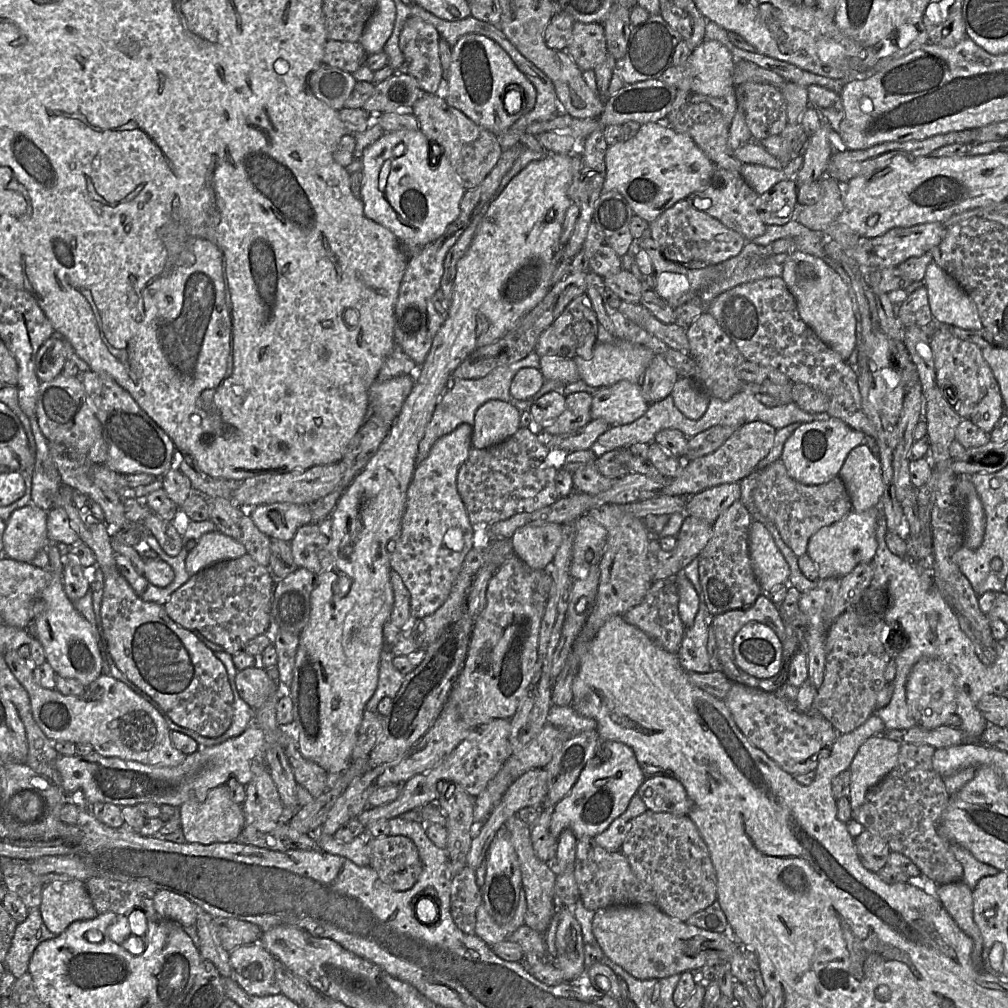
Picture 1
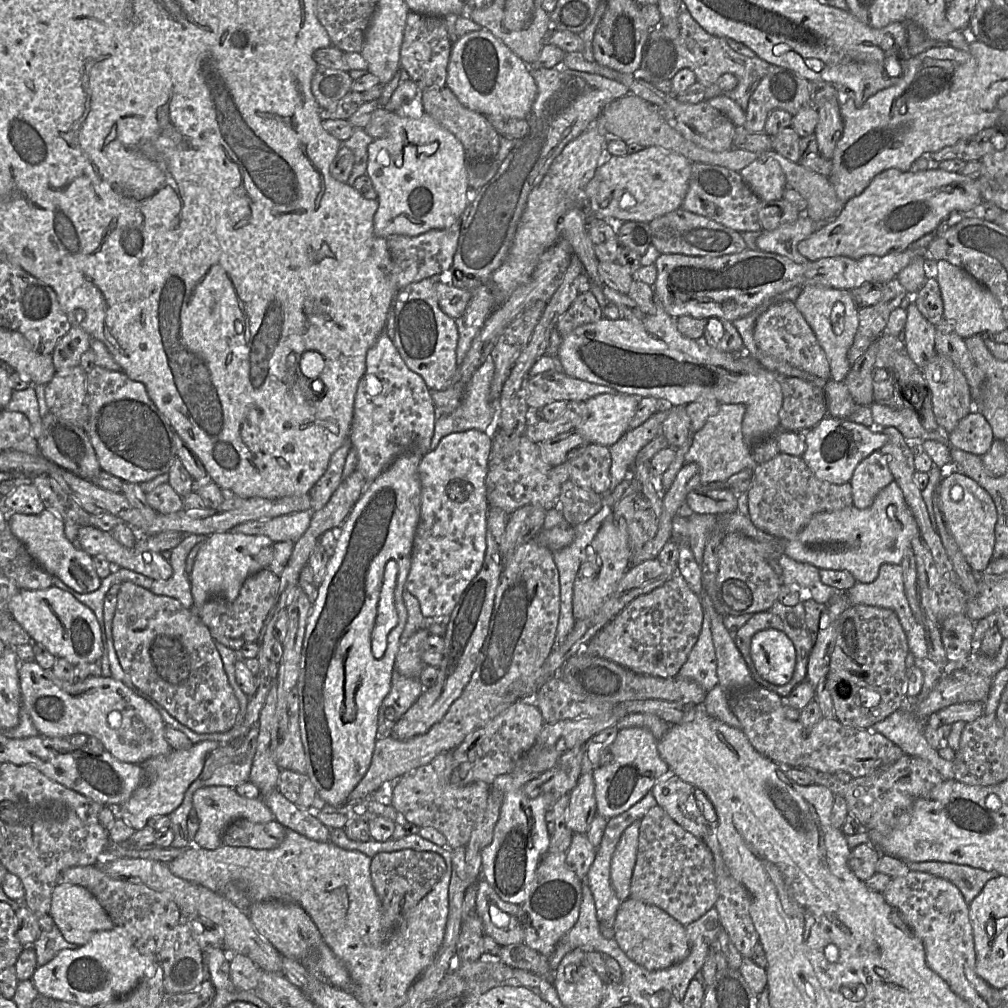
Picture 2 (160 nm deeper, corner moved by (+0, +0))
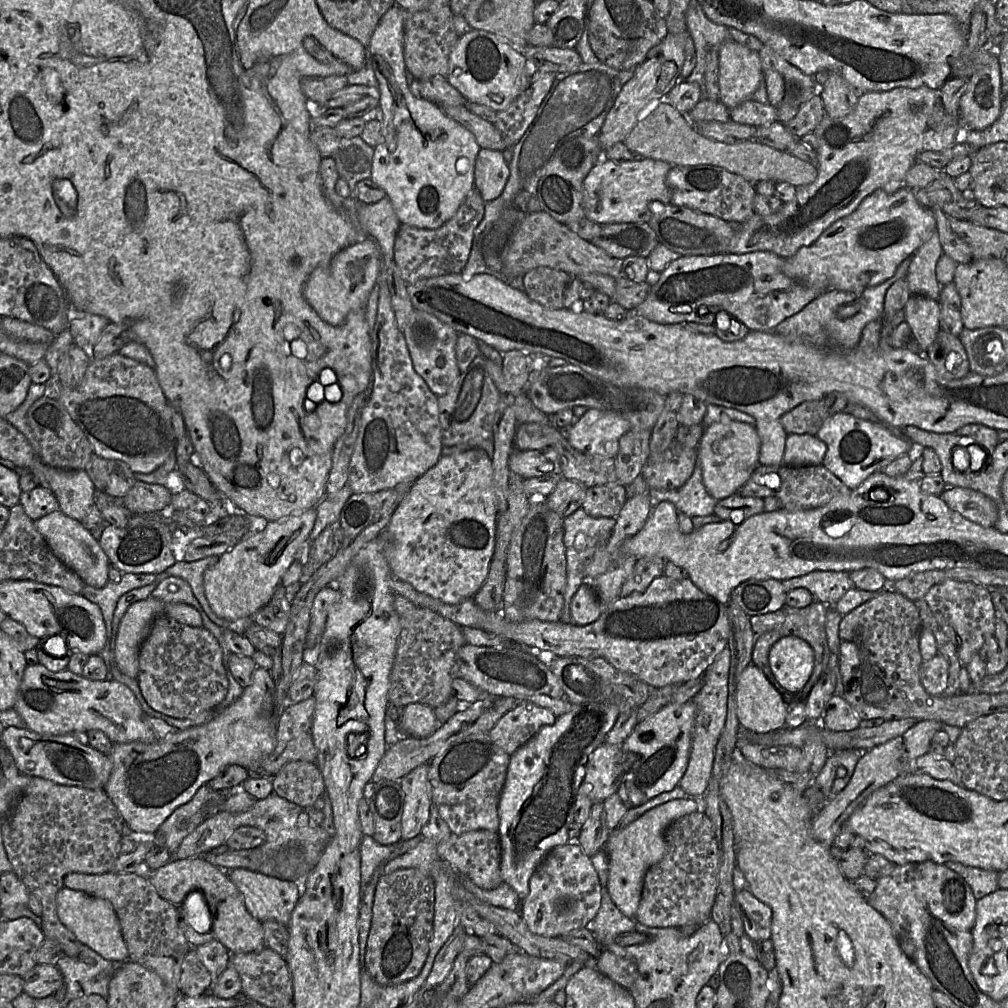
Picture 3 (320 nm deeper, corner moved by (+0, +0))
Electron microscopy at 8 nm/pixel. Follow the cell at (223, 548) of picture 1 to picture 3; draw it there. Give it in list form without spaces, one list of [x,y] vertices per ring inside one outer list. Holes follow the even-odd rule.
[[[315,508],[296,513],[282,521],[270,521],[257,533],[239,540],[234,547],[218,557],[218,561],[204,573],[203,584],[205,596],[213,612],[225,619],[248,617],[266,606],[272,599],[276,589],[282,584],[282,577],[295,560],[305,564],[310,548],[310,533],[317,518]]]

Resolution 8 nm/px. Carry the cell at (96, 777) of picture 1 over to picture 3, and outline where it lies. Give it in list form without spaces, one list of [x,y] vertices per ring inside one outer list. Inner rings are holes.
[[[7,727],[2,738],[17,768],[30,777],[41,777],[67,786],[104,789],[113,768],[109,755],[81,744],[73,734],[41,734],[28,728]]]

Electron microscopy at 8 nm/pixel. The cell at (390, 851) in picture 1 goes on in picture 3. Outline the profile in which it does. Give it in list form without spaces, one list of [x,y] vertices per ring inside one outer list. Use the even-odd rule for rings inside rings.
[[[414,868],[382,875],[377,883],[365,964],[375,982],[391,986],[416,977],[426,961],[433,934],[435,885],[430,875]]]

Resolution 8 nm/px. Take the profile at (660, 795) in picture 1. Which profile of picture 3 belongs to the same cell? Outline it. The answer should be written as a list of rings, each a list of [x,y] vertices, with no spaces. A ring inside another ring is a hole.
[[[737,865],[734,868],[733,878],[734,903],[741,914],[745,933],[754,942],[771,938],[772,909],[745,886],[744,876]]]

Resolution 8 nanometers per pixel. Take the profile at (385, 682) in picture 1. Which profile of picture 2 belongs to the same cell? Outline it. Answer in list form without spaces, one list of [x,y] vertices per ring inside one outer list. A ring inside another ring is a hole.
[[[393,670],[391,689],[383,700],[383,706],[395,708],[398,720],[418,699],[423,691],[423,685],[418,678],[408,678]]]

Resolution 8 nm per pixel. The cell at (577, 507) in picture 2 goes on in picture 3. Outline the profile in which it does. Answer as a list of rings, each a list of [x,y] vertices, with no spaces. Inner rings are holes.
[[[609,483],[588,488],[581,509],[593,518],[616,518],[627,500],[625,486]]]

